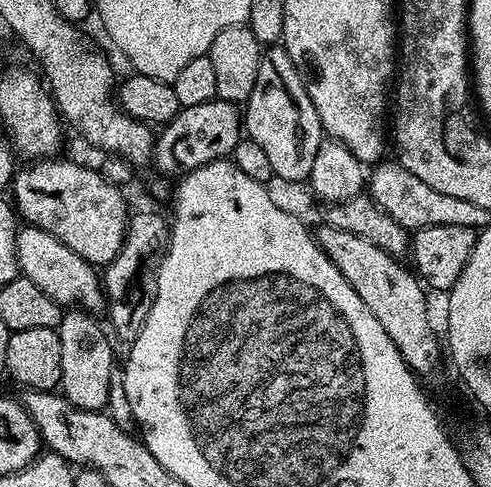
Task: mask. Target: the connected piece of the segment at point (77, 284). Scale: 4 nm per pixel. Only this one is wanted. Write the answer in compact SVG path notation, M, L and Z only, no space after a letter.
M26 226L19 231L16 250L21 275L36 282L36 286L40 286L40 290L44 290L48 298L63 306L81 306L91 314L103 311L104 289L99 269L84 258L80 258L80 254L68 250L64 242L60 242L44 230Z

